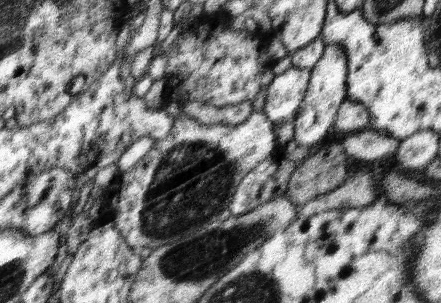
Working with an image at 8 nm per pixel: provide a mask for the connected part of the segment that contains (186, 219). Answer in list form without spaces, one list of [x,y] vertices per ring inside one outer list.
[[[265,110],[254,111],[239,125],[202,124],[181,112],[174,117],[174,127],[169,134],[155,142],[131,169],[118,174],[117,180],[124,185],[113,219],[115,228],[122,233],[127,244],[131,243],[131,247],[143,247],[143,239],[149,237],[153,242],[147,243],[148,247],[155,248],[171,244],[176,238],[197,232],[203,225],[213,223],[220,213],[229,207],[231,197],[245,175],[259,163],[284,152],[284,145],[277,143],[279,128],[267,117]]]

